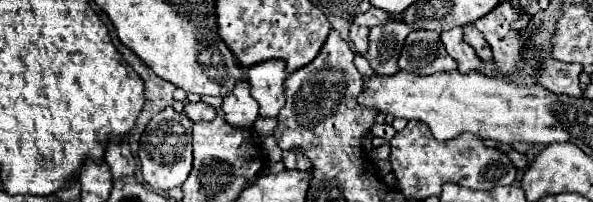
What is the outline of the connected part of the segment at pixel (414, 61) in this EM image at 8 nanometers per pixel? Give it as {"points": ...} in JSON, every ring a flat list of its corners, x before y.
{"points":[[411,31,399,55,399,69,413,75,433,75,453,71,457,63,441,47,441,35,437,31]]}

